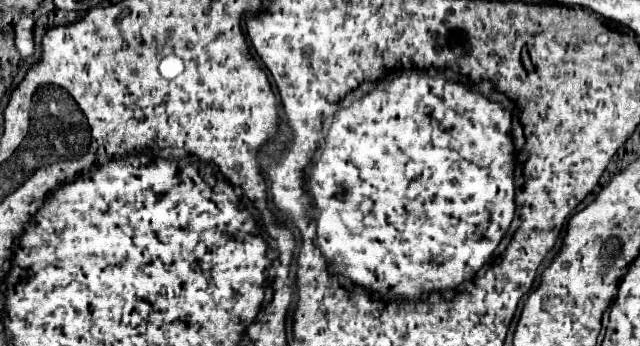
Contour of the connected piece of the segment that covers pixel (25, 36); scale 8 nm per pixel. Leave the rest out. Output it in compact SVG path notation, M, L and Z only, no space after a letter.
M22 17L16 23L16 49L22 57L30 57L34 53L34 35L32 35L32 27L34 27L34 19L30 17Z

